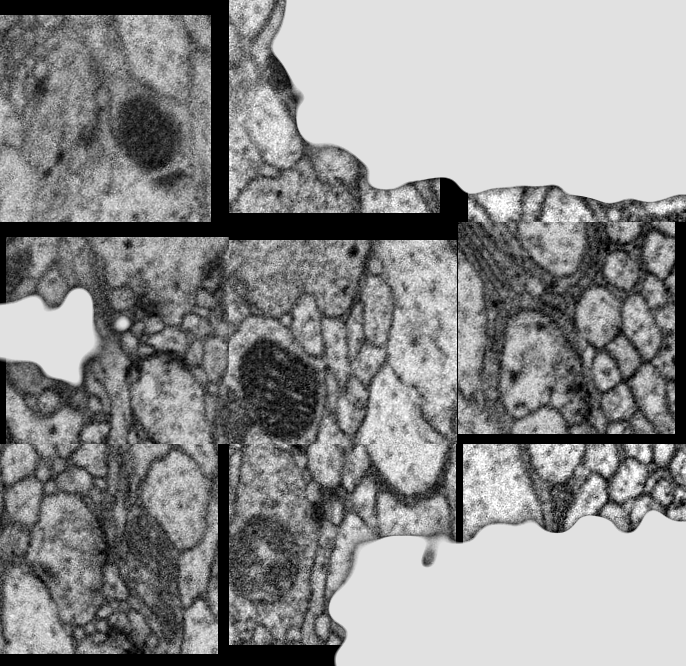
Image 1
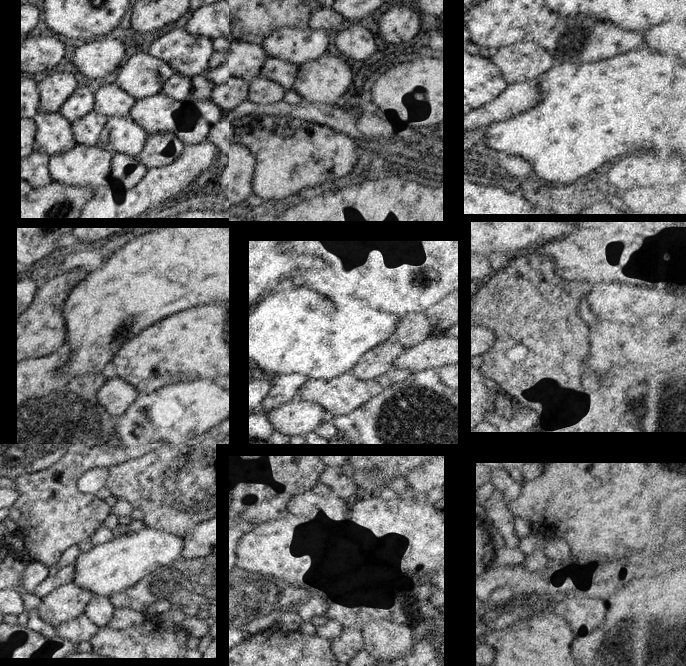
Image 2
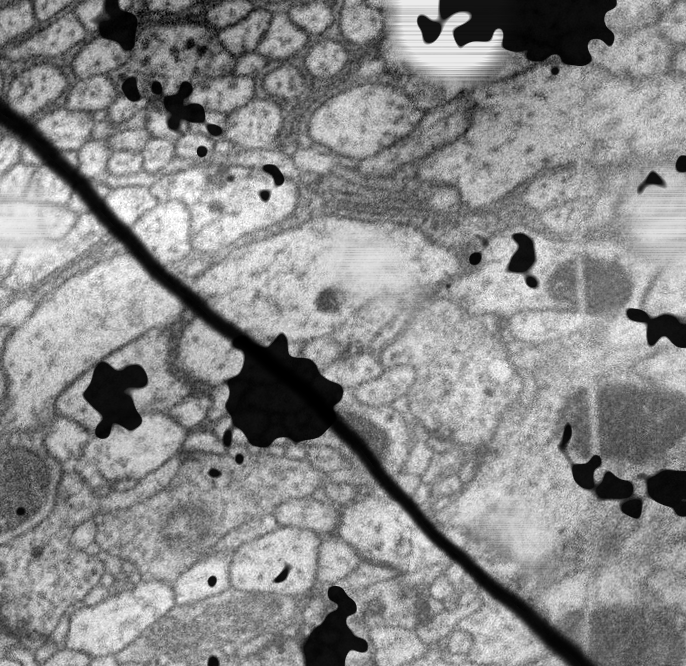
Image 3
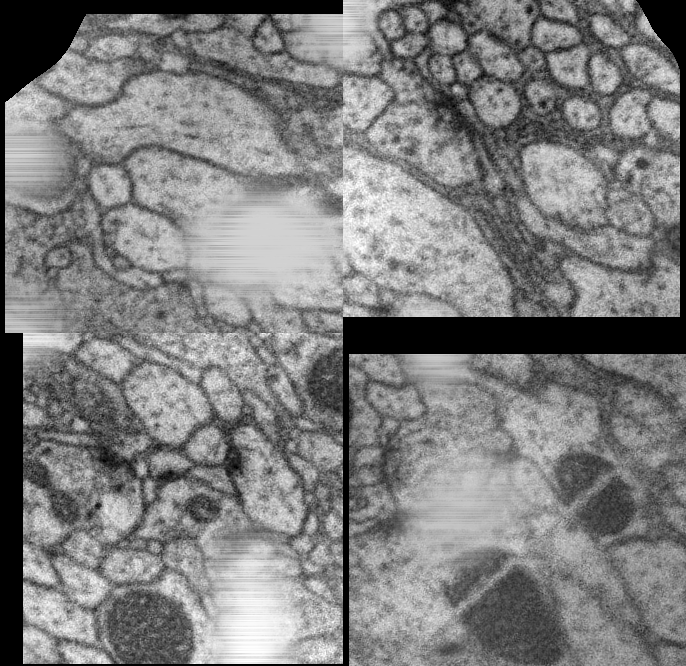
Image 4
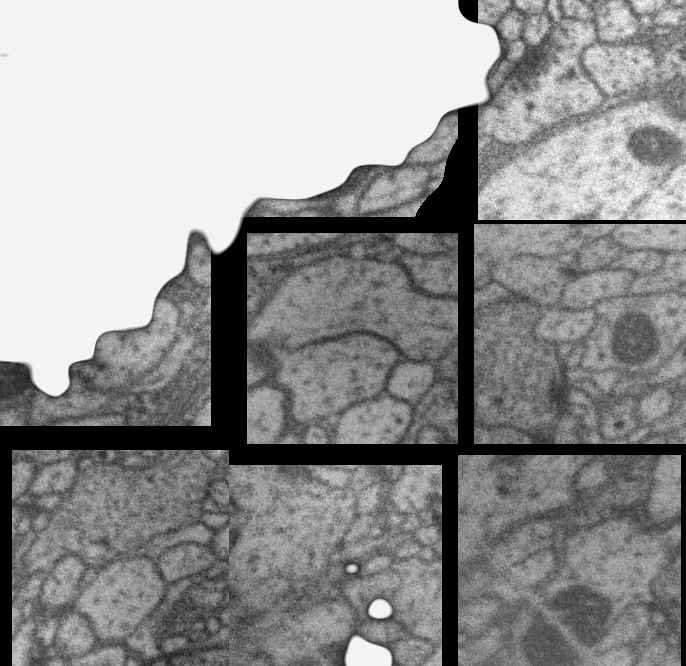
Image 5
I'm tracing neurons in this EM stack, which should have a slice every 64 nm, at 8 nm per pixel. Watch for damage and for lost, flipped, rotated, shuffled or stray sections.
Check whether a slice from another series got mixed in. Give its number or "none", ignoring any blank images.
none

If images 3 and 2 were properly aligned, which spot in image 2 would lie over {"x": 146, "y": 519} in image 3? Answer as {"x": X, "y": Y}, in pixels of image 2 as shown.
{"x": 156, "y": 469}

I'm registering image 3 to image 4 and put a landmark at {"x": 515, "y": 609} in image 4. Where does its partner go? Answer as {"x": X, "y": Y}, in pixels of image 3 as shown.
{"x": 630, "y": 412}

